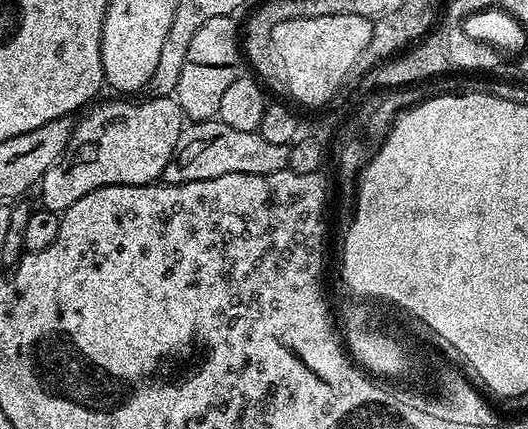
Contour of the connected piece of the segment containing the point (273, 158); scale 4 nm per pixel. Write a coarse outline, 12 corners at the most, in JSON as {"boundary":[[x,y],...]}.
{"boundary":[[219,120],[186,124],[160,180],[275,175],[289,146]]}

